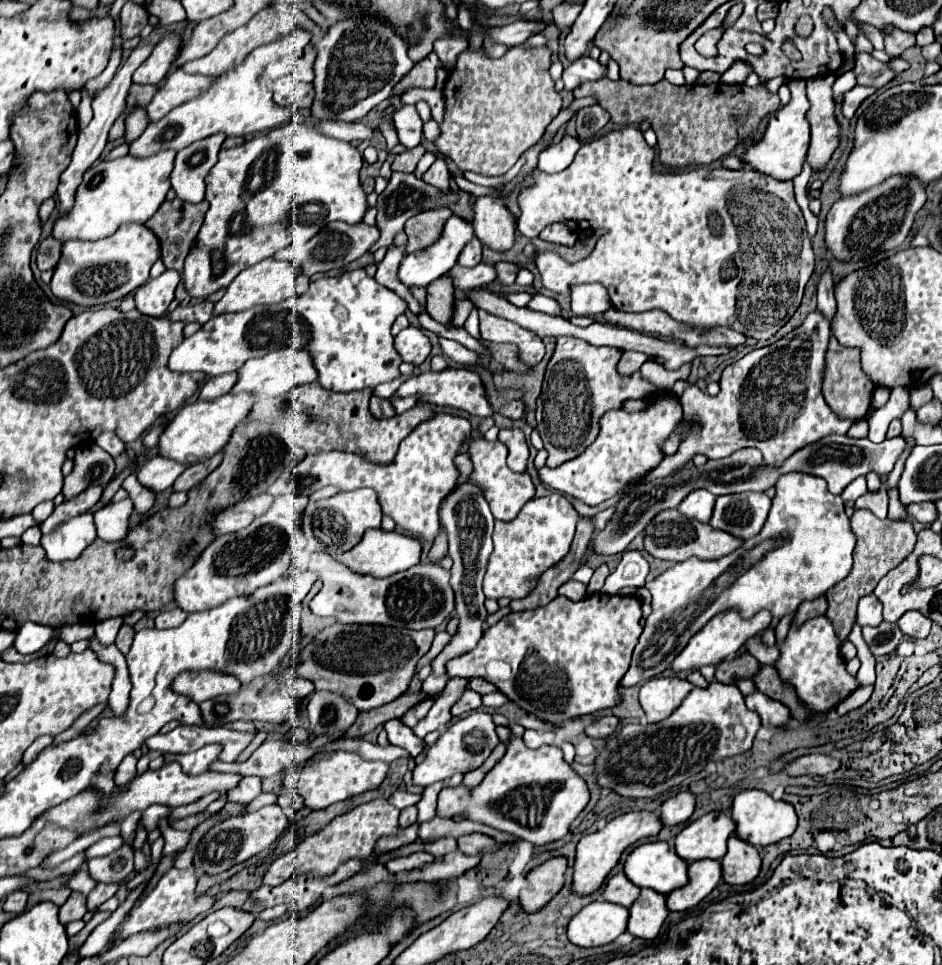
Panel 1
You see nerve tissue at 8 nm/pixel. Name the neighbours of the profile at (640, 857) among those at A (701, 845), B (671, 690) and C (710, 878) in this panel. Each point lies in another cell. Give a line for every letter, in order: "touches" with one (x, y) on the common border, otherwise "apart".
A: touches (678, 855)
B: apart
C: touches (681, 886)

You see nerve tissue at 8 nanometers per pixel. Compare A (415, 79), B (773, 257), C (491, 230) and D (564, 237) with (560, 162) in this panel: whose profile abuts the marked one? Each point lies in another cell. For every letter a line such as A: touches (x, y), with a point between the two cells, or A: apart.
A: apart
B: touches (561, 170)
C: touches (547, 148)
D: apart

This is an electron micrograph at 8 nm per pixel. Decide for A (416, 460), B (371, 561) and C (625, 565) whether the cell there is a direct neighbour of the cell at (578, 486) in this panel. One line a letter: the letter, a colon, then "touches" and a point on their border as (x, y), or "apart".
A: apart
B: apart
C: apart

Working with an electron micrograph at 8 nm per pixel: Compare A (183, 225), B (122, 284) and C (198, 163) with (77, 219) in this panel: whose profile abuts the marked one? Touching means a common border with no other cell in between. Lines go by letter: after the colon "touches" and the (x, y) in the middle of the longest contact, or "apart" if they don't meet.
A: touches (155, 212)
B: touches (105, 236)
C: touches (172, 170)

